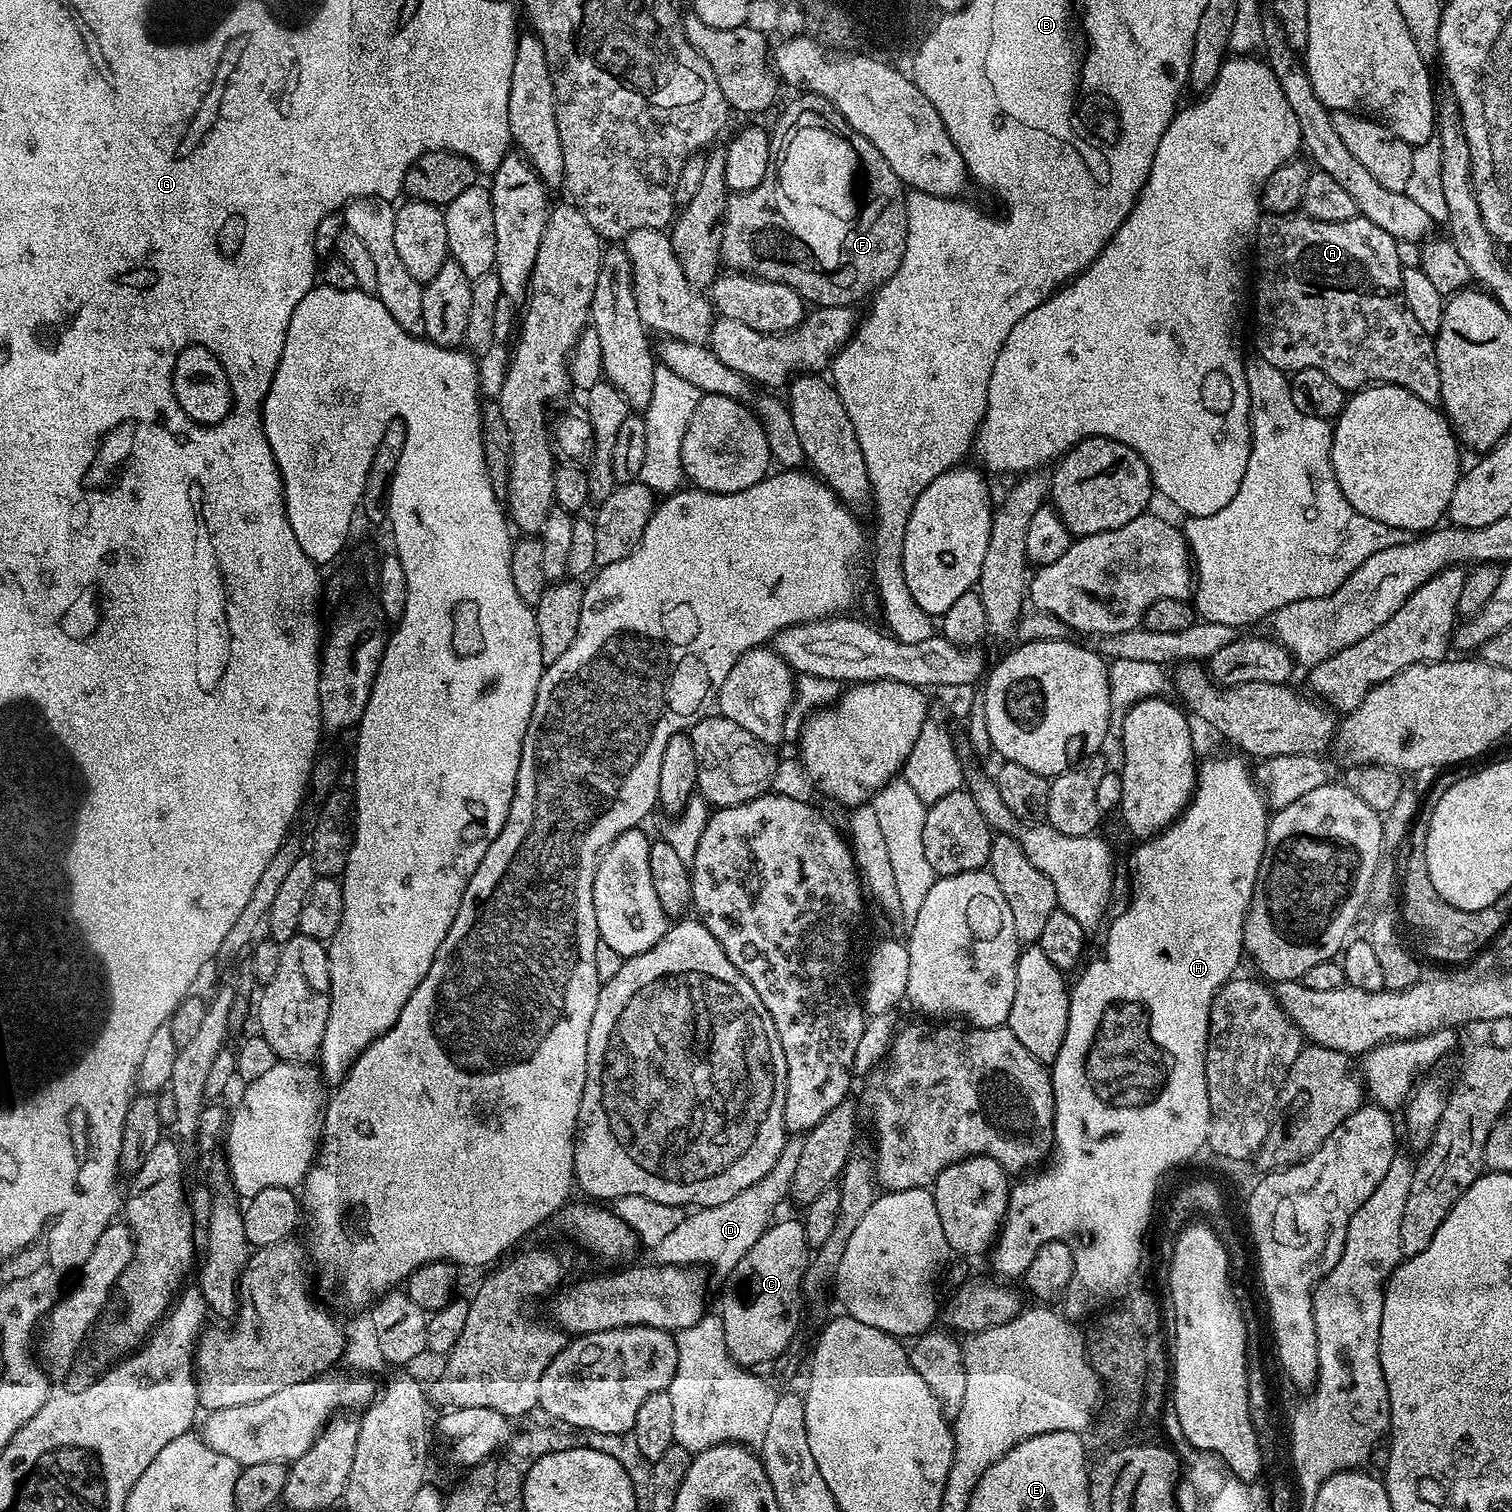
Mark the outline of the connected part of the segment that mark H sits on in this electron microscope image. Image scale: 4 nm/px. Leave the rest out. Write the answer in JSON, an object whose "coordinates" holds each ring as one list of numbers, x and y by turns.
{"coordinates":[[1235,754,1236,756,1220,756,1217,760,1208,760,1199,765,1198,768,1198,783,1196,785,1195,792,1192,793,1192,800,1188,803,1188,807,1184,809,1184,812,1179,816,1174,823,1168,828,1163,828,1157,836,1147,837,1143,842,1136,848,1136,853,1132,856,1132,868,1136,871,1136,889,1132,892,1132,901,1128,904,1128,909,1113,922,1108,928,1108,937,1104,940,1104,956,1100,956,1080,977,1077,978,1076,984,1071,985,1070,995,1068,997,1068,1021,1066,1022,1066,1038,1062,1042,1062,1050,1058,1050,1058,1058,1050,1065,1050,1075,1052,1078,1052,1093,1054,1094,1054,1122,1052,1123,1052,1142,1054,1145,1054,1155,1051,1157,1050,1163,1043,1169,1045,1170,1041,1176,1029,1175,1027,1178,1020,1178,1020,1180,1011,1185,1010,1191,1008,1193,1008,1209,1004,1215,1004,1223,997,1235,996,1243,991,1249,990,1257,992,1256,992,1268,997,1277,1000,1278,1012,1278,1008,1276,1016,1276,1016,1278,1023,1277,1025,1270,1030,1266,1030,1262,1034,1262,1034,1254,1038,1254,1038,1250,1046,1242,1062,1242,1066,1246,1070,1246,1070,1250,1074,1254,1074,1262,1076,1263,1076,1274,1070,1278,1070,1286,1066,1293,1066,1300,1072,1303,1072,1308,1076,1312,1081,1312,1082,1315,1088,1316,1091,1312,1093,1314,1099,1313,1101,1310,1107,1309,1112,1303,1111,1300,1116,1300,1124,1291,1126,1293,1133,1287,1134,1281,1137,1279,1136,1271,1140,1268,1140,1255,1144,1252,1144,1231,1148,1228,1148,1223,1152,1220,1152,1199,1156,1196,1156,1183,1160,1180,1160,1175,1163,1172,1168,1172,1171,1170,1175,1164,1180,1164,1183,1160,1188,1160,1196,1151,1201,1147,1202,1149,1207,1145,1208,1142,1208,1131,1210,1130,1210,1098,1208,1097,1208,1091,1206,1090,1206,1062,1204,1061,1204,1055,1208,1049,1208,1023,1210,1022,1210,1006,1212,1005,1212,1000,1218,994,1218,990,1226,983,1228,980,1233,979,1237,975,1236,967,1240,964,1240,956,1245,955,1244,950,1244,923,1246,922,1246,914,1248,913,1248,907,1252,901,1252,895,1254,894,1254,886,1256,885,1256,879,1260,873,1260,863,1264,857,1264,851,1266,850,1266,838,1268,837,1268,821,1270,819,1270,808,1266,803,1265,793,1262,791,1261,785,1257,783,1254,779,1253,773,1250,768,1244,765,1245,757,1240,754]]}

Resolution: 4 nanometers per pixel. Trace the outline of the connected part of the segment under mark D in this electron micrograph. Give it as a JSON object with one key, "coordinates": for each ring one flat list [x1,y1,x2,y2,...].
{"coordinates":[[791,1135,765,1178,760,1178,754,1185,746,1187,741,1193,730,1198,729,1202,695,1209,694,1214,687,1213,682,1222,678,1222,677,1228,673,1229,664,1241,658,1242,658,1246,652,1250,655,1263,680,1267,708,1264,715,1268,720,1278,727,1277,734,1266,746,1256,750,1247,754,1246,765,1230,771,1227,776,1208,783,1199,787,1199,791,1191,793,1173,804,1146,803,1135]]}

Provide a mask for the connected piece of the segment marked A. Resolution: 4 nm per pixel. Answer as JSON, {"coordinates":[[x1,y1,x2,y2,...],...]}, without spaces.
{"coordinates":[[1289,214,1286,216,1265,215,1257,223,1254,233,1254,248,1256,244,1256,348,1255,351,1270,366,1278,366,1286,374,1313,368,1322,370,1326,378,1338,382,1338,386,1345,390,1359,390,1373,384,1397,384,1400,388,1410,390,1422,402,1436,406,1440,404,1440,375,1436,361,1436,345,1433,337,1422,326,1418,326,1418,318,1410,314,1410,306,1406,306,1402,294,1402,274,1404,269,1398,262,1396,239,1386,230,1378,230,1374,222,1357,214,1353,220,1346,222,1322,222,1303,214]]}

